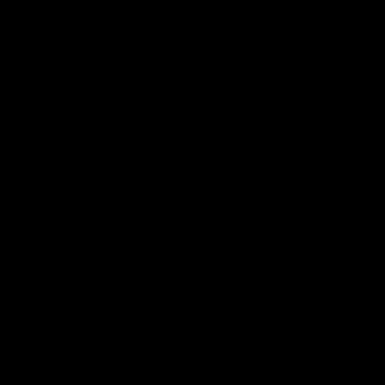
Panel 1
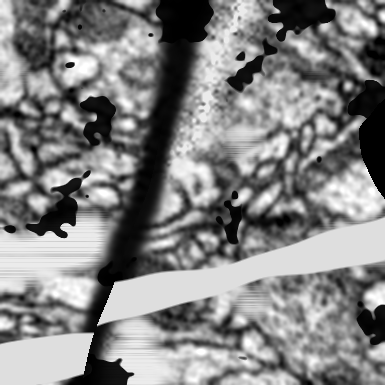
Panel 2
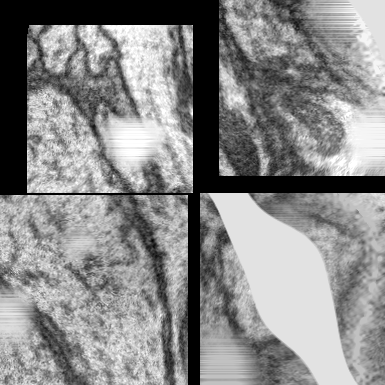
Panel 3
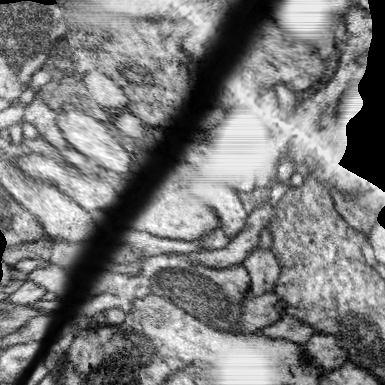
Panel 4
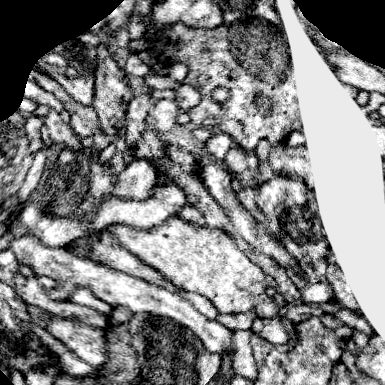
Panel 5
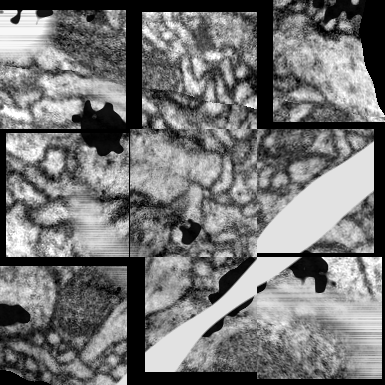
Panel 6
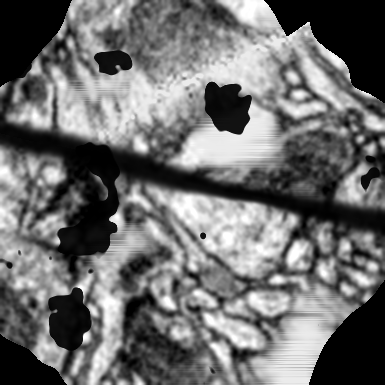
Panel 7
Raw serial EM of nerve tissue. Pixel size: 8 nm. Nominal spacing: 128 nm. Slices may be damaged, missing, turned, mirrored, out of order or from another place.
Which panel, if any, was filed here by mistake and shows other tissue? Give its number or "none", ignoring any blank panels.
3

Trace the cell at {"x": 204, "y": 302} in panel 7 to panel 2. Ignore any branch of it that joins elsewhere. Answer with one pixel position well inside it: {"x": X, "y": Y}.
{"x": 196, "y": 175}

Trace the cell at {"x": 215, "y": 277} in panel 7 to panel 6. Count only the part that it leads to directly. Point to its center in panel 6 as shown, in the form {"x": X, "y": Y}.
{"x": 25, "y": 137}

